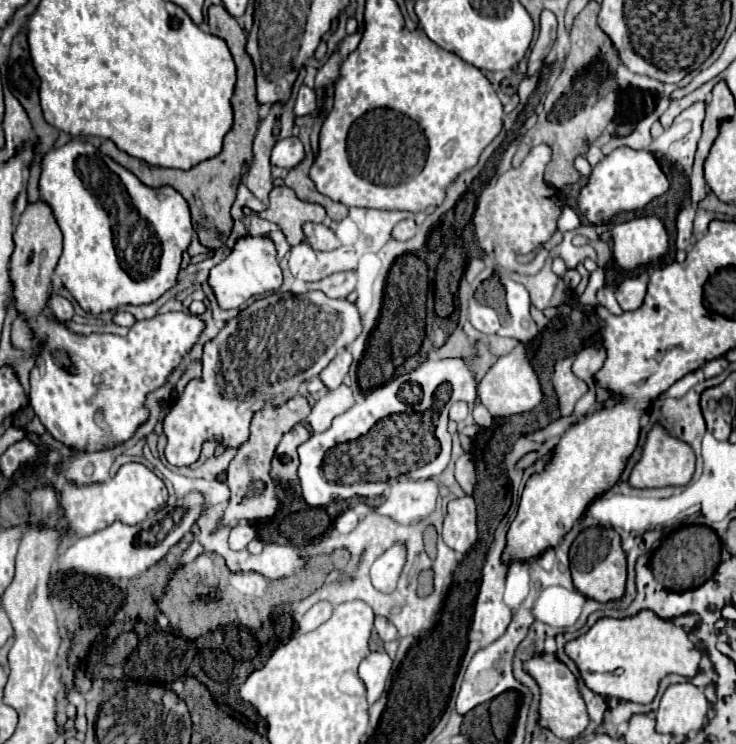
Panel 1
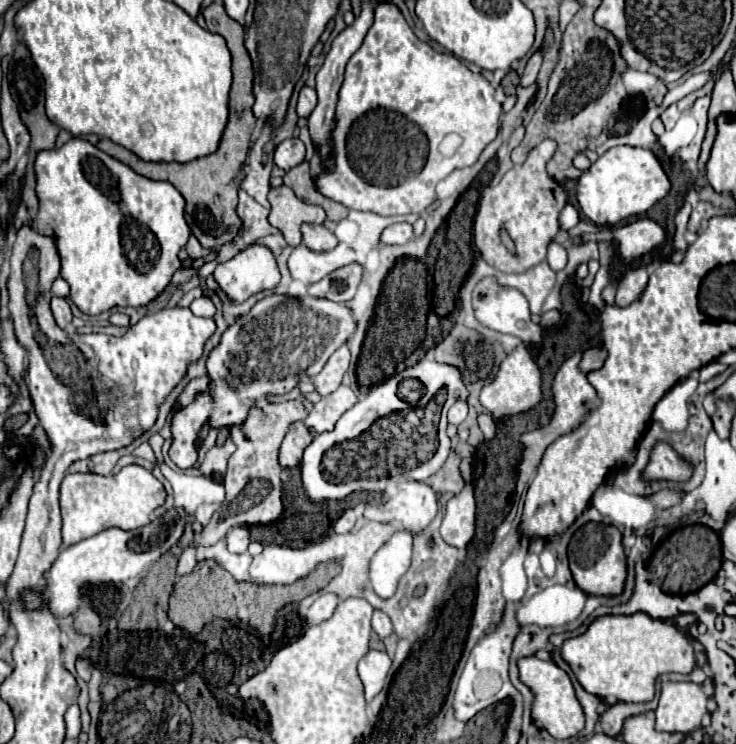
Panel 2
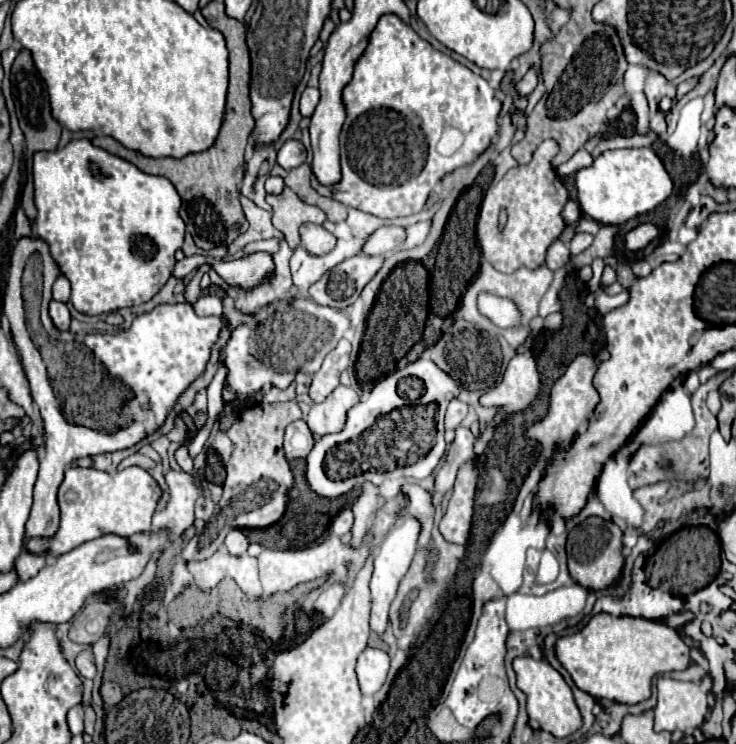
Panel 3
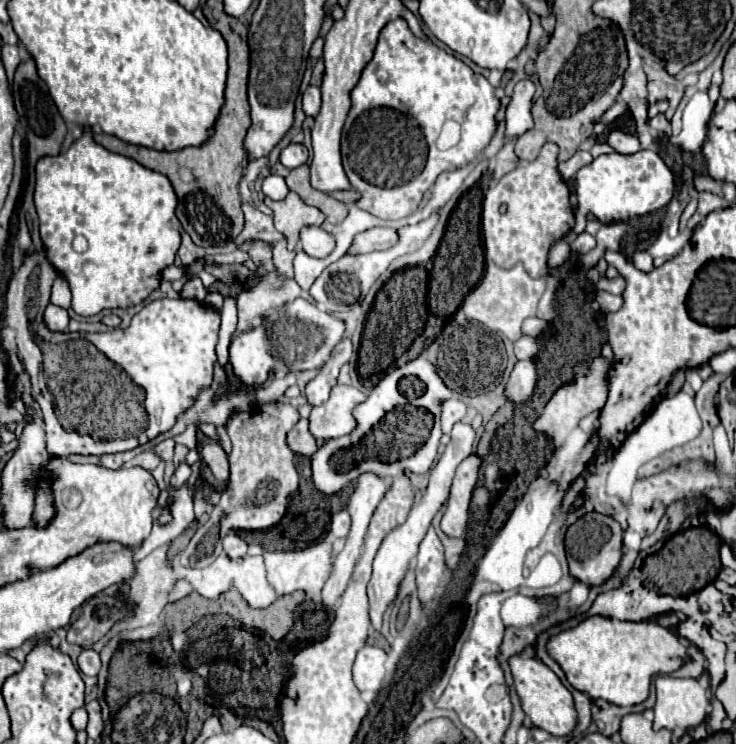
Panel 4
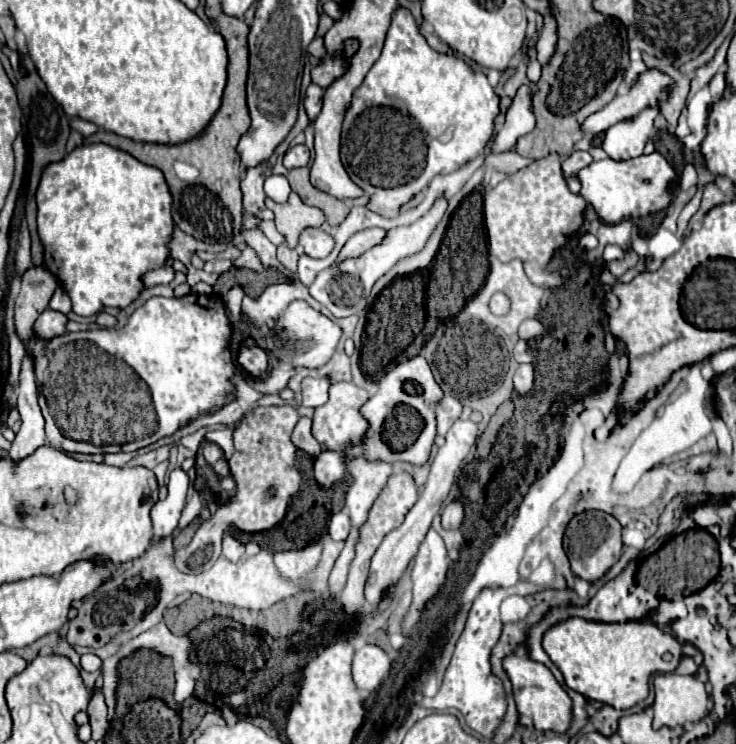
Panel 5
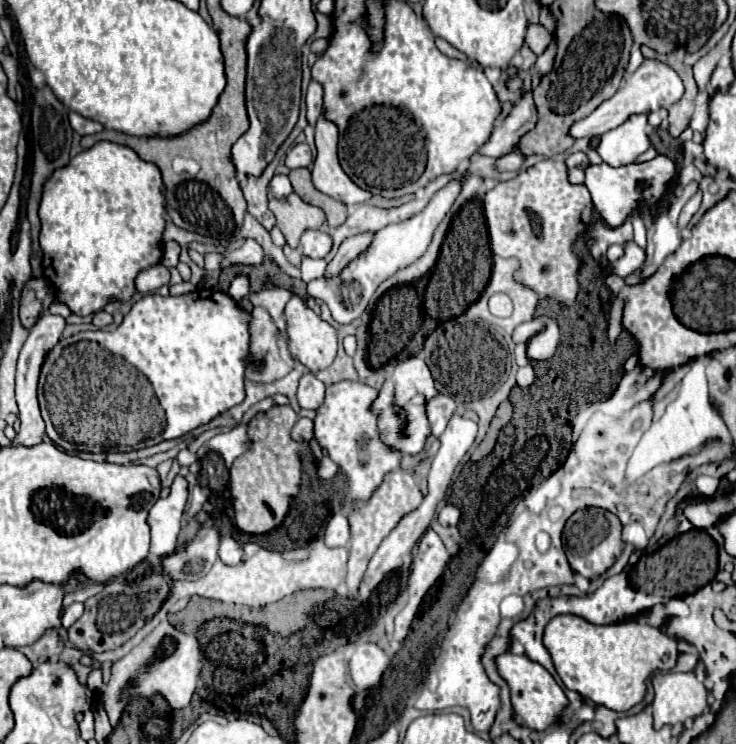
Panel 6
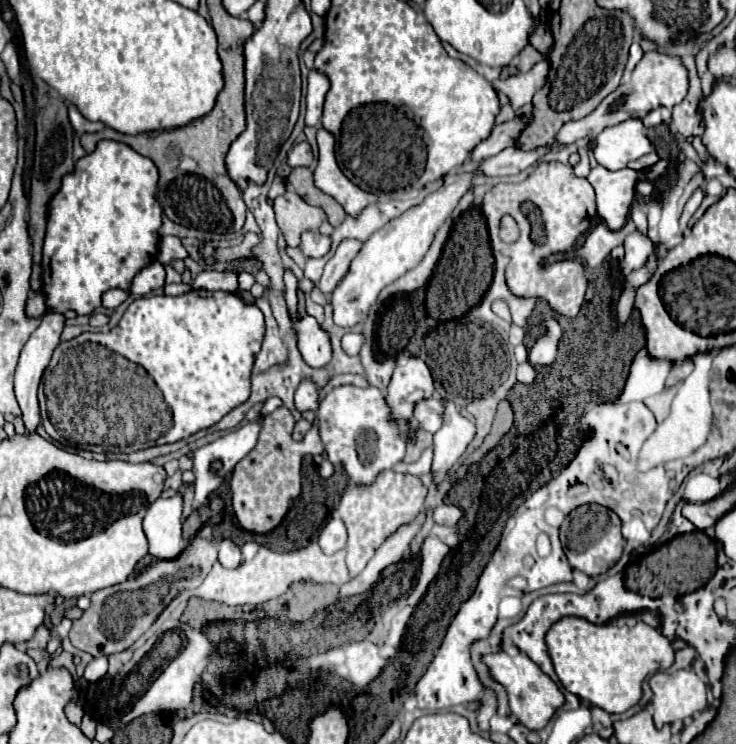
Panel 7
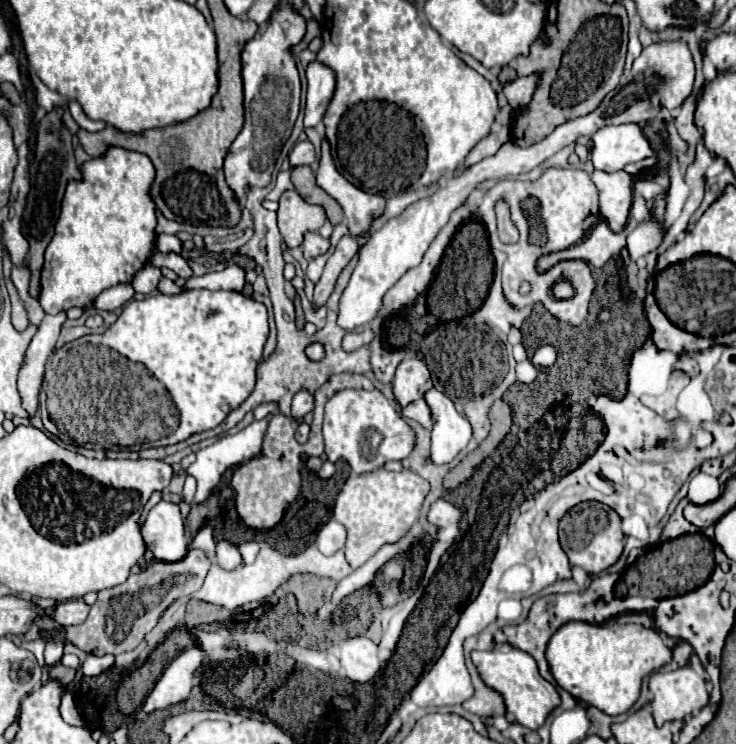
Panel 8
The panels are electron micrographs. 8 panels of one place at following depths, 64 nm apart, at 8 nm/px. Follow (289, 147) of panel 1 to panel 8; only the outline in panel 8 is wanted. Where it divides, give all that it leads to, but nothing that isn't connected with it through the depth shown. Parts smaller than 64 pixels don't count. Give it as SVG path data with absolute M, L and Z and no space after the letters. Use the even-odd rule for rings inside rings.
M298 142L294 150L290 152L290 164L292 166L302 166L302 164L312 164L316 160L316 152L312 142Z

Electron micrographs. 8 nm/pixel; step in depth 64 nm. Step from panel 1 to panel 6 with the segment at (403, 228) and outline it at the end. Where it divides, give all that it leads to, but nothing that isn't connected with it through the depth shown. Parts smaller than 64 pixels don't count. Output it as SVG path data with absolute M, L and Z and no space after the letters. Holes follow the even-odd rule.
M360 234L360 236L352 236L348 240L344 240L336 252L336 256L332 258L332 262L326 266L326 278L338 276L342 272L342 268L356 258L360 252L364 252L368 248L368 244L372 242L372 234Z

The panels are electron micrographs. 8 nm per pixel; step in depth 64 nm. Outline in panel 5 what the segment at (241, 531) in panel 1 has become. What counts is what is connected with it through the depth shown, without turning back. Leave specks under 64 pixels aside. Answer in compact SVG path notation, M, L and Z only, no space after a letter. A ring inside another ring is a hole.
M226 534L222 542L222 556L226 556L228 560L240 560L244 556L244 544L240 544L236 538Z

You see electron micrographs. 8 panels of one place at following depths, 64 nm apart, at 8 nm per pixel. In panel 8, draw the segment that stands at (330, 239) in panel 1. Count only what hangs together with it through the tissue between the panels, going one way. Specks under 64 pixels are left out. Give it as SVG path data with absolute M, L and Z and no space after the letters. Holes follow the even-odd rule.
M308 232L304 236L302 250L304 250L304 258L306 260L312 260L312 258L324 254L328 248L330 248L330 242L326 238L322 238L318 232Z

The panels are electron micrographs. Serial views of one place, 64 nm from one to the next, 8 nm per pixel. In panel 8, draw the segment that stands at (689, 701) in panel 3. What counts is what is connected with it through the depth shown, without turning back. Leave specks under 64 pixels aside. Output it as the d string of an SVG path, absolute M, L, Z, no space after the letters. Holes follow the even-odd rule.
M690 666L672 672L654 672L650 676L650 692L654 694L650 706L652 706L656 726L662 726L668 720L682 720L684 716L694 714L708 704L708 690L704 686L704 678L700 678Z

